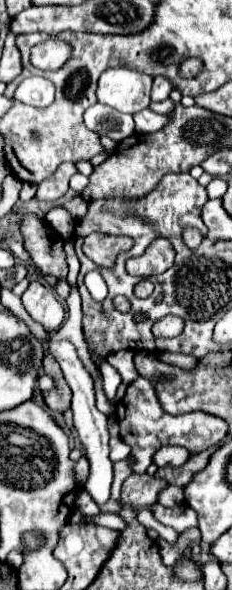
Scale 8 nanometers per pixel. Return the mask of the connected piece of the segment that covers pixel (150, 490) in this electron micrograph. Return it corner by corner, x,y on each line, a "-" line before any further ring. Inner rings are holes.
131,474
131,478
123,482
121,502
125,506
133,506
135,510
153,506
157,502
161,486
167,486
167,482
161,482
159,478
149,474

